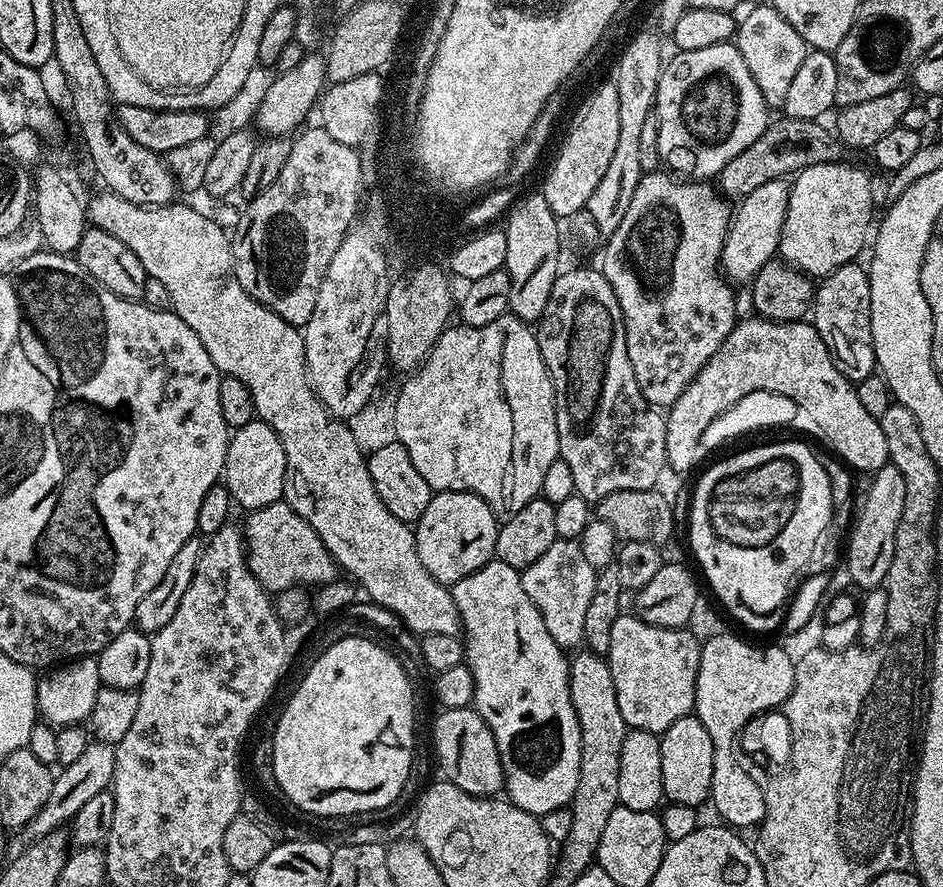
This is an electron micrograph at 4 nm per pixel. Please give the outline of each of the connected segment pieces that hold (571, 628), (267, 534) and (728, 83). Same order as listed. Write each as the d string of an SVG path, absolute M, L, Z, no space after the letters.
M559 538L552 543L550 550L546 550L546 554L542 554L542 558L538 558L538 562L530 562L530 566L521 571L522 590L526 590L530 602L538 606L542 622L546 622L546 630L550 630L550 638L554 638L562 649L576 650L584 644L586 610L594 594L596 574L597 569L586 562L579 540Z
M279 500L270 506L262 506L261 508L249 511L247 516L248 521L242 524L242 531L244 533L246 555L248 557L248 568L254 574L254 578L258 578L258 582L269 594L279 594L288 591L289 588L308 586L304 584L319 586L337 579L338 569L336 567L336 560L318 538L314 526L310 526L310 522L302 519L289 504Z
M735 43L706 46L703 50L677 51L675 55L669 64L667 61L661 67L658 78L654 109L658 120L658 154L663 167L677 177L704 182L719 177L730 158L738 158L746 146L762 138L770 123L770 109L762 98L762 90L758 90L758 82L754 82L754 74L750 74Z

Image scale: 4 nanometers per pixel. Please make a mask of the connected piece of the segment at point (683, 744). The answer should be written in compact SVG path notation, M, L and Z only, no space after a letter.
M694 714L678 718L674 726L659 733L662 750L662 786L665 797L673 804L690 806L699 809L700 804L707 805L712 795L712 775L714 774L714 742L710 742L710 734L706 734L706 726Z

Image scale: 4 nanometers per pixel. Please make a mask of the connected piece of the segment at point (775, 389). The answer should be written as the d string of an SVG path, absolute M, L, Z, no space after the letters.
M755 314L749 315L749 320L741 319L730 330L726 342L718 346L714 358L698 370L698 374L682 390L678 402L674 402L666 412L666 458L667 467L676 472L688 472L696 464L696 455L701 455L699 439L714 419L718 418L740 398L754 391L770 391L774 394L784 394L793 399L799 411L804 416L808 415L810 423L816 427L816 432L829 444L831 451L849 469L861 468L867 474L875 474L883 464L889 463L888 447L886 446L886 434L882 434L882 426L879 420L875 420L858 402L853 381L848 380L838 370L838 366L832 360L830 350L826 342L818 334L816 325L804 320L791 320L790 322L774 322Z

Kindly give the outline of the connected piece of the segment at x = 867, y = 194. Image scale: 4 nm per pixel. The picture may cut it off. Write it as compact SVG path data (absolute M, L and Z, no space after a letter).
M848 163L804 168L795 173L788 190L779 255L813 278L826 277L838 266L853 263L870 240L872 180L858 165Z

